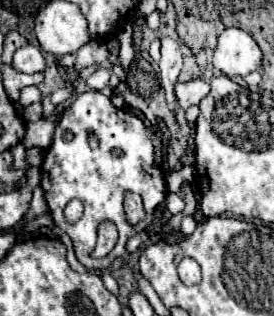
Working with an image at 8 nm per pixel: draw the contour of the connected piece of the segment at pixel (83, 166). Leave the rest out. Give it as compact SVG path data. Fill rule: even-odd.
M99 91L81 93L63 113L55 129L53 143L47 149L43 165L41 165L41 187L45 191L51 217L73 239L75 255L79 263L85 265L87 269L105 269L115 257L127 259L125 257L127 239L139 229L145 229L153 221L153 211L165 197L163 171L153 161L151 133L147 131L147 127L143 125L139 117L131 115L129 111L117 109L109 101L109 97L105 97ZM87 131L93 131L99 137L97 149L89 147ZM123 191L133 191L143 197L147 215L139 225L131 225L125 219ZM73 199L79 199L85 207L83 217L77 223L69 223L63 215L63 209ZM103 219L115 221L117 231L119 231L119 241L107 257L93 259L91 253L97 241L97 223Z

